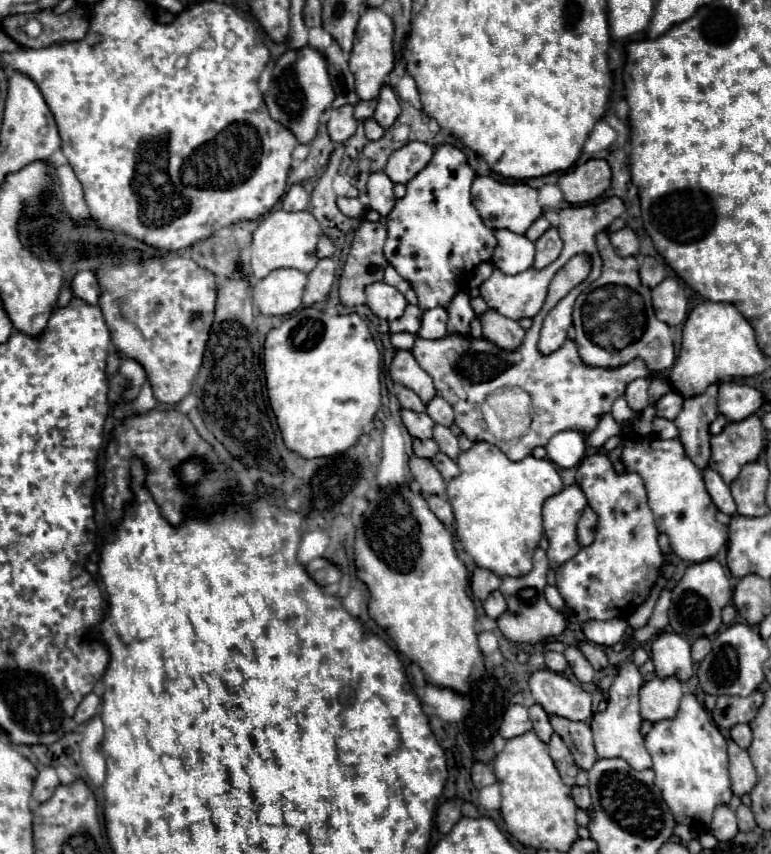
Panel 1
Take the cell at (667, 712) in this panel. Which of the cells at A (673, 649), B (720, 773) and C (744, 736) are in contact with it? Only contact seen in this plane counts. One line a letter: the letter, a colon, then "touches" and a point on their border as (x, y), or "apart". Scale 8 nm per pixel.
A: touches (671, 676)
B: touches (677, 711)
C: apart

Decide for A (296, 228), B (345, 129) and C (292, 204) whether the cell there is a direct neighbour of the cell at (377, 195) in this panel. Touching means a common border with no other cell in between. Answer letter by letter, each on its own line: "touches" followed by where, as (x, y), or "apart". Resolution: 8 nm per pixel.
A: apart
B: apart
C: apart

